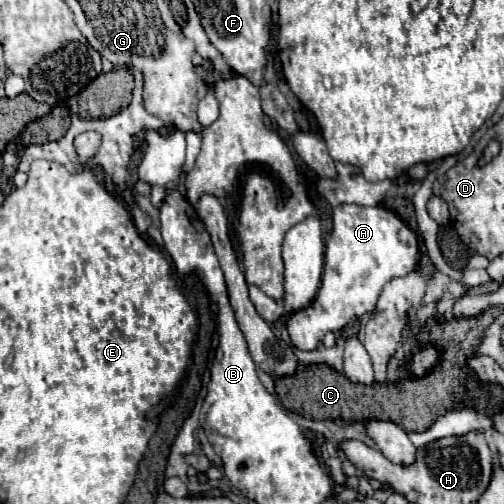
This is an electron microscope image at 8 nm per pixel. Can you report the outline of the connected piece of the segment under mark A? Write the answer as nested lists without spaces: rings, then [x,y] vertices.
[[[337,205],[333,209],[333,231],[325,249],[325,271],[319,293],[307,309],[287,317],[293,347],[315,351],[327,331],[339,331],[361,315],[371,313],[387,281],[415,271],[419,260],[417,237],[415,233],[399,237],[402,227],[403,221],[383,207]]]

